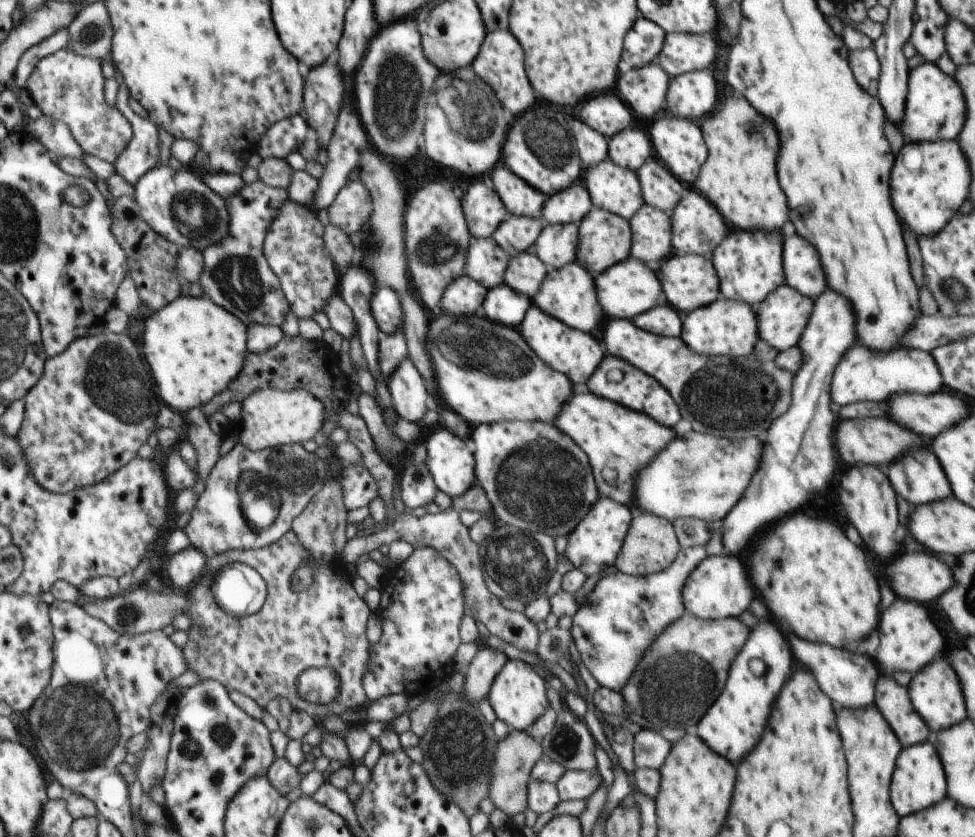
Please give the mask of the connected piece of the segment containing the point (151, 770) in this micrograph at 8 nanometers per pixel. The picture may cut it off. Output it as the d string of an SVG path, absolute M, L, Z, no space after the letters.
M167 688L158 697L153 706L153 724L146 731L150 746L146 748L142 762L138 766L137 776L142 784L143 793L149 797L151 789L162 784L168 772L169 752L172 748L172 736L176 706L183 695L183 691Z

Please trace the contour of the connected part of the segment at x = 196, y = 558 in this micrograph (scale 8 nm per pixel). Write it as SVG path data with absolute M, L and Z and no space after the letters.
M192 544L176 552L167 561L166 569L170 582L180 590L190 590L199 582L204 558L204 552Z

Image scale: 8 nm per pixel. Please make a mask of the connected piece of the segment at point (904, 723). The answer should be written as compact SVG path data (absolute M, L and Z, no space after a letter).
M880 676L876 682L875 706L886 718L903 747L906 744L920 744L932 739L930 728L916 714L908 687L901 686L894 676Z

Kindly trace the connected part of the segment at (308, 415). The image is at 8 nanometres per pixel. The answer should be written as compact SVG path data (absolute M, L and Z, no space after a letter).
M273 388L258 389L242 401L242 420L239 422L238 443L249 450L265 450L283 445L301 444L321 432L326 406L310 390L283 391Z

